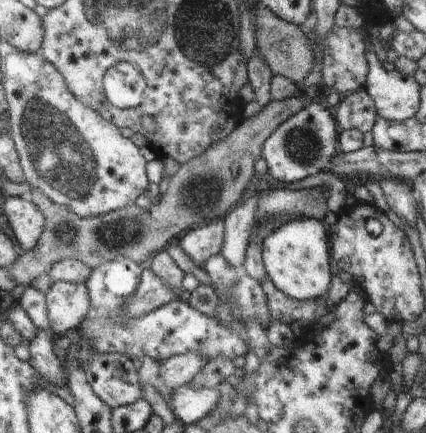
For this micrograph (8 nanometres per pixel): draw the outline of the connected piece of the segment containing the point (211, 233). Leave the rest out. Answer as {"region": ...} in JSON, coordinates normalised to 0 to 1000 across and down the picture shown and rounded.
{"region":[[[526,506],[488,510],[481,522],[465,522],[441,531],[437,543],[418,554],[432,587],[451,596],[455,610],[479,617],[488,591],[514,587],[526,564],[528,513]]]}

